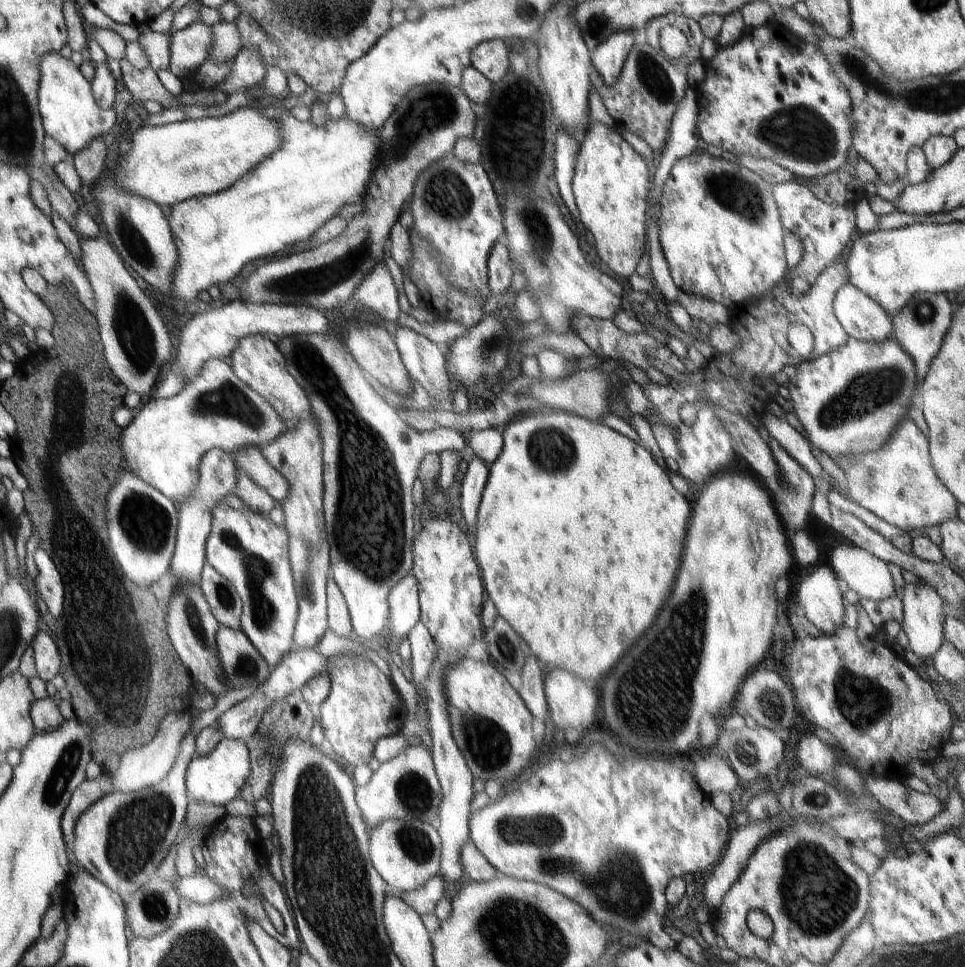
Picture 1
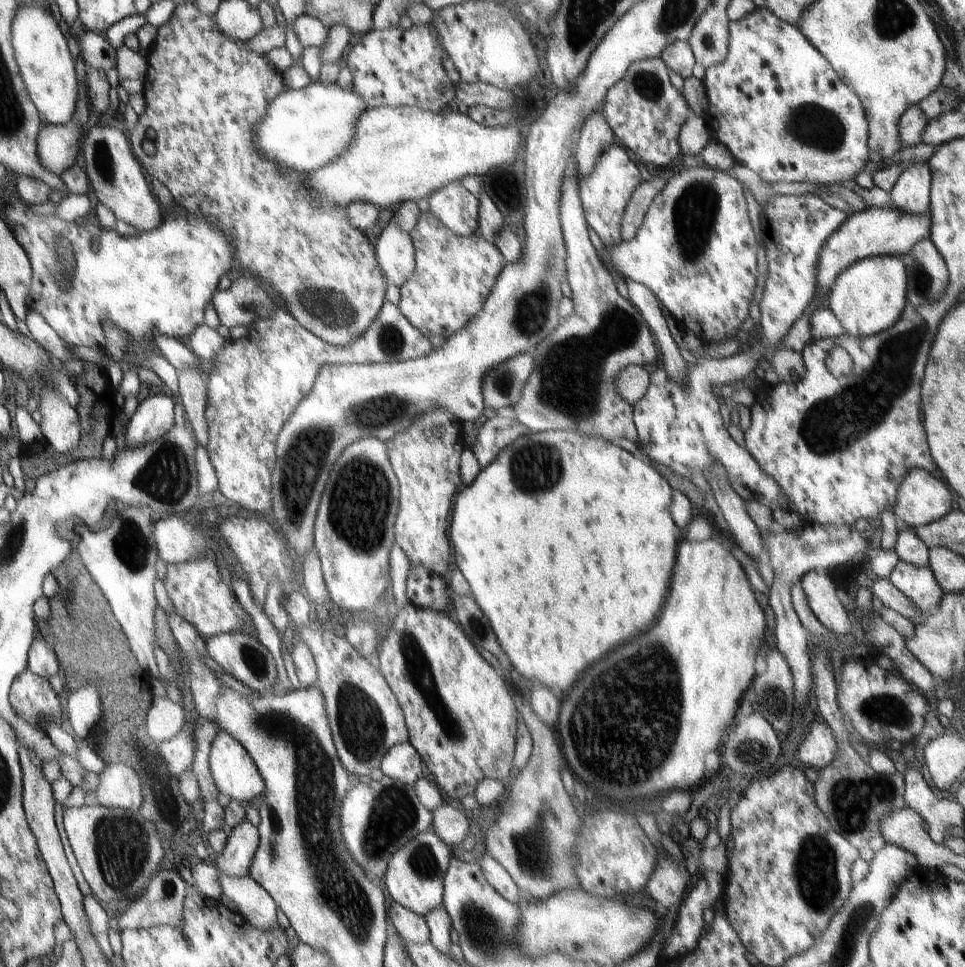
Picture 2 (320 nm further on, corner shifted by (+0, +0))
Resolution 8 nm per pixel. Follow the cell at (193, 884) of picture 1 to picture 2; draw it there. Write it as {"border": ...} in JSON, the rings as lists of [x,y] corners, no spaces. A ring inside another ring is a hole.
{"border":[[[218,869],[218,882],[223,895],[233,902],[237,913],[258,930],[281,928],[277,920],[278,908],[272,896],[252,878],[226,876]]]}

